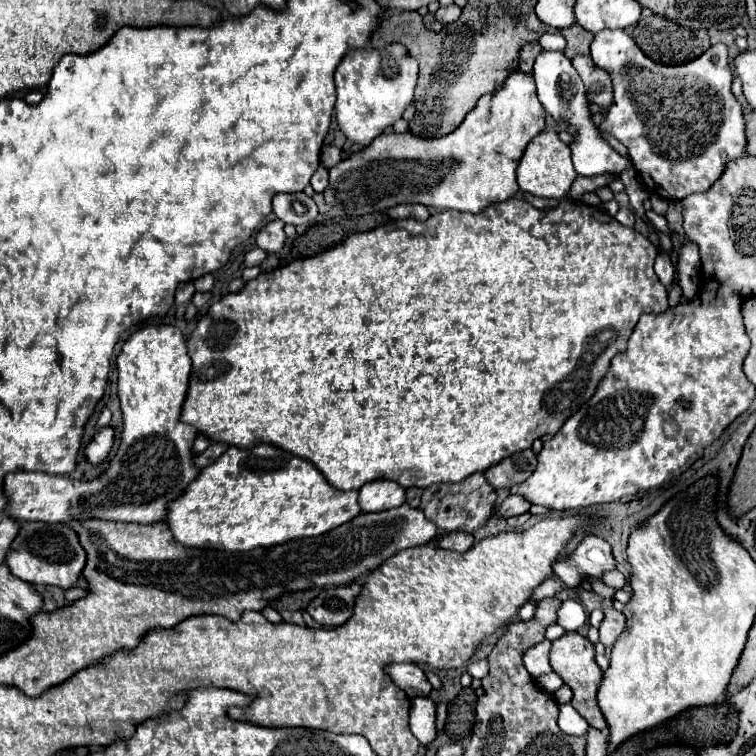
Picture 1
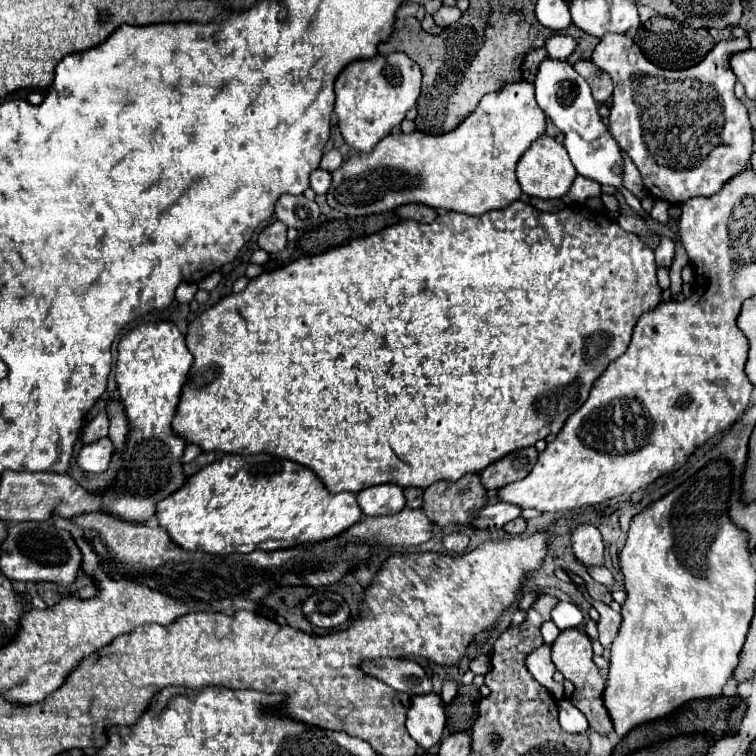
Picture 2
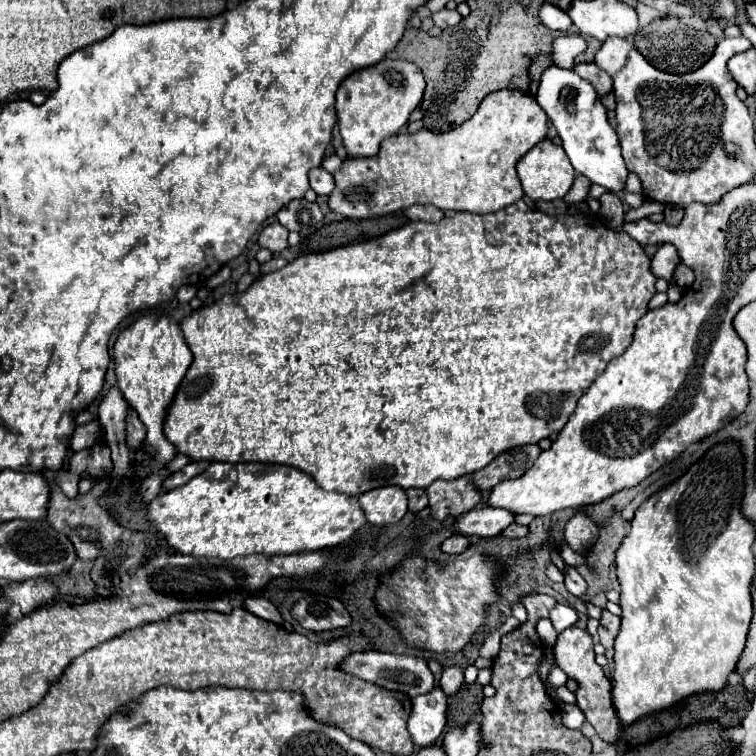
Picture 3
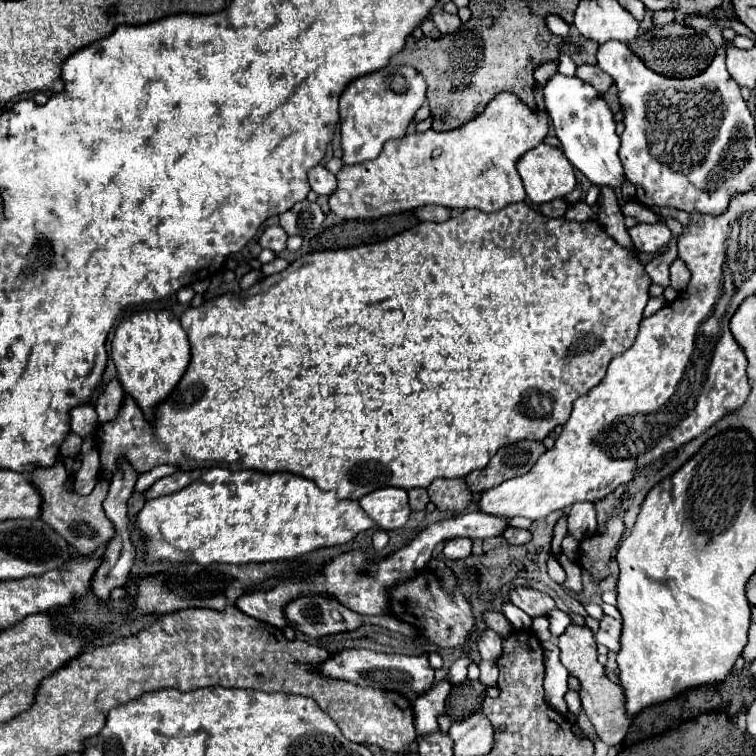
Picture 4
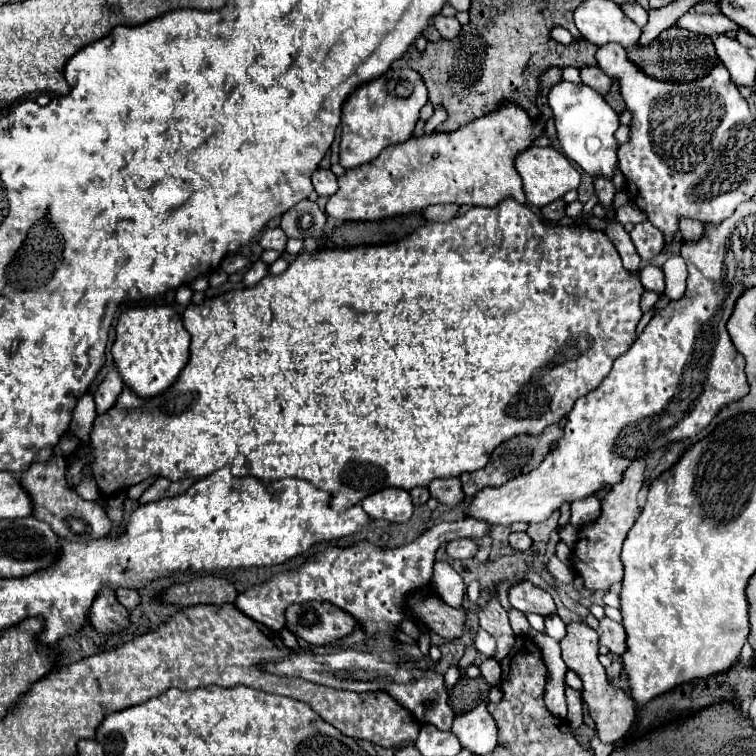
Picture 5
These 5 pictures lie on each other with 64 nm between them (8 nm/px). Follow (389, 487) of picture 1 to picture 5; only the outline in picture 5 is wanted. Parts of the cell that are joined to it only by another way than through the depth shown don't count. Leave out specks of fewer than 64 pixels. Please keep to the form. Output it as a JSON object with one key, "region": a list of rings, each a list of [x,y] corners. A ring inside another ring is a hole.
{"region":[[[384,488],[366,496],[360,506],[368,516],[386,520],[392,524],[404,524],[412,516],[412,498],[402,488]]]}

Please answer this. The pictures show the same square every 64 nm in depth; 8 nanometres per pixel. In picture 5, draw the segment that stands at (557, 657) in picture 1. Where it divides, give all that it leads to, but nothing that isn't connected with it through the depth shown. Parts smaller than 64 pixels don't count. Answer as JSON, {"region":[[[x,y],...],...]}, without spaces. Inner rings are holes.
{"region":[[[572,622],[566,628],[566,636],[560,640],[560,648],[562,648],[562,660],[566,662],[566,666],[572,672],[576,672],[580,676],[580,680],[584,682],[582,700],[586,704],[590,718],[596,724],[598,738],[604,744],[618,742],[628,732],[628,728],[632,726],[636,710],[634,710],[632,698],[626,696],[624,690],[620,690],[608,682],[606,670],[598,662],[598,634],[596,634],[596,630],[592,630],[586,622]]]}

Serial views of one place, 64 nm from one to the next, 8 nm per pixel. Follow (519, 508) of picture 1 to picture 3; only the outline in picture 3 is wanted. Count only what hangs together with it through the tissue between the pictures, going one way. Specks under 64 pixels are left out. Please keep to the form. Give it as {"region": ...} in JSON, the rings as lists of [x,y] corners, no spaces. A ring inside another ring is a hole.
{"region":[[[474,508],[456,520],[456,530],[466,536],[498,536],[508,524],[514,522],[514,514],[506,508]]]}

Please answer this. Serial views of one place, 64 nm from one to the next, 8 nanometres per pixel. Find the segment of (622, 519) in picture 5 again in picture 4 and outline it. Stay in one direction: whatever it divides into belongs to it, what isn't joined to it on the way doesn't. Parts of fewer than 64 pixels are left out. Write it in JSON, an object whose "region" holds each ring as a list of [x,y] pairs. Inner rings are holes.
{"region":[[[612,516],[606,524],[604,534],[596,534],[592,538],[586,538],[580,544],[580,564],[590,570],[590,574],[596,580],[604,580],[610,576],[608,562],[612,558],[612,552],[622,536],[624,522],[620,516]]]}

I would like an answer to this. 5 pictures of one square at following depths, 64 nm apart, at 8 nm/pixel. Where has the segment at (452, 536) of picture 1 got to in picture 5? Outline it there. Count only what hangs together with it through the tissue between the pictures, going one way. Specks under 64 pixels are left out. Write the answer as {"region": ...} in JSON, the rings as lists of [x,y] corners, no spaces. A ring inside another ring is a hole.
{"region":[[[460,538],[460,540],[452,540],[448,542],[446,546],[446,554],[450,558],[456,558],[456,560],[464,560],[464,558],[474,558],[478,546],[474,540],[468,540],[468,538]]]}

